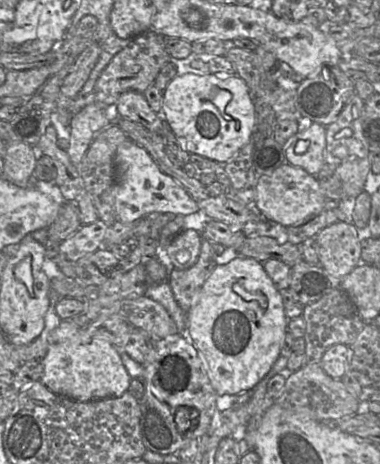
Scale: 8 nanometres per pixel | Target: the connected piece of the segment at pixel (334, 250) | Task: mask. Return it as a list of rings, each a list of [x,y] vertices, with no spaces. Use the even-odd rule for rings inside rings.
[[[338,221],[315,237],[319,265],[334,281],[341,281],[361,263],[362,246],[354,224]]]

